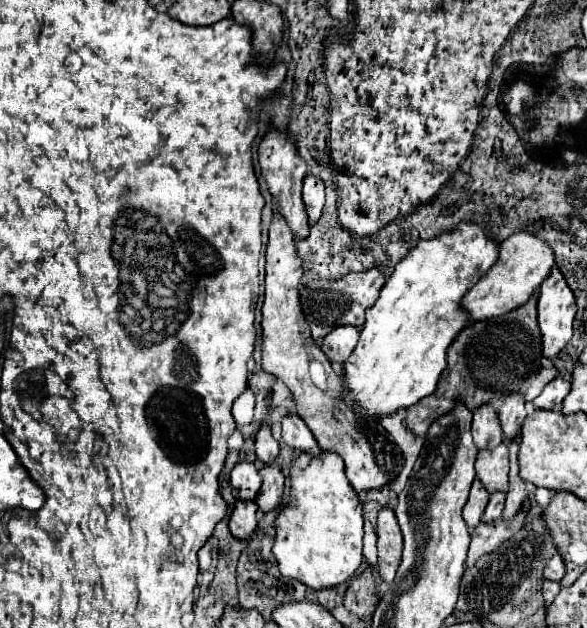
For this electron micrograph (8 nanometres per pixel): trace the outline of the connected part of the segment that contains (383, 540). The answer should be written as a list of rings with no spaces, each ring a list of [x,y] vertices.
[[[390,507],[378,513],[378,573],[384,581],[392,583],[402,561],[402,533],[396,515]]]

